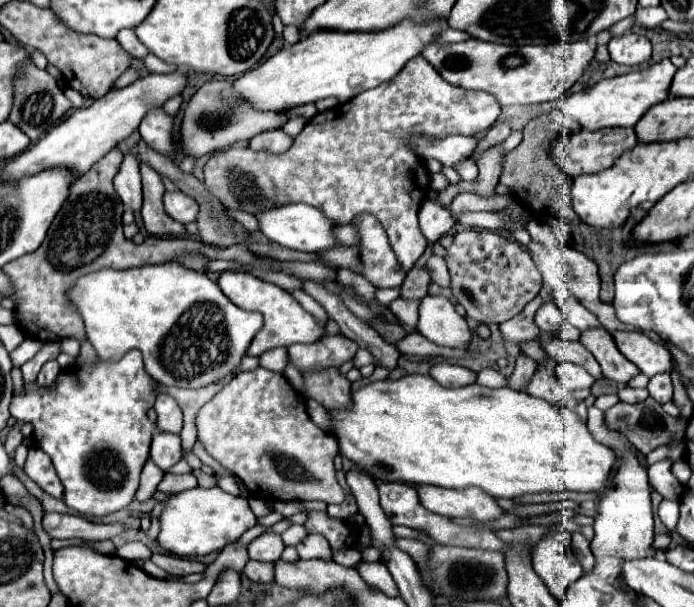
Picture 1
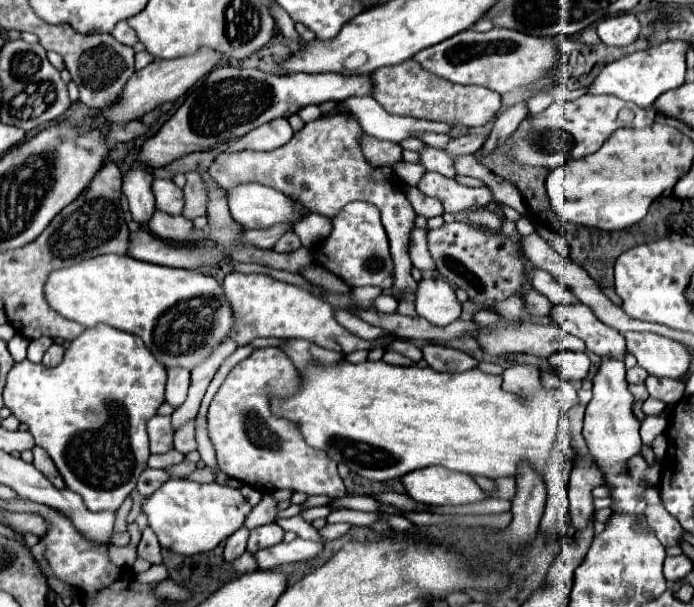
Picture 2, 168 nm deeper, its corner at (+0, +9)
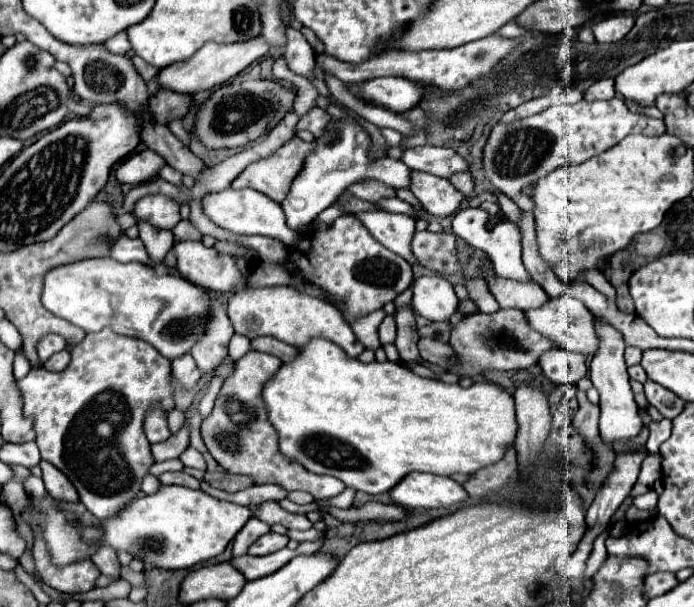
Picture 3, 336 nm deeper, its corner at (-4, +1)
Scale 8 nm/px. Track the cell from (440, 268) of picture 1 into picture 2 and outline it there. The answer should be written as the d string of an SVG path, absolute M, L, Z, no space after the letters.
M413 229L411 233L411 245L409 245L409 255L411 255L411 261L417 269L425 271L435 271L435 261L427 249L427 231L423 229Z

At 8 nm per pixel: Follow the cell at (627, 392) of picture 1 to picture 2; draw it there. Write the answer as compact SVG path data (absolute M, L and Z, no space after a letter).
M639 365L633 367L633 369L627 369L627 383L629 383L629 385L645 383L645 379L647 379L647 373L645 373L645 369L641 369Z

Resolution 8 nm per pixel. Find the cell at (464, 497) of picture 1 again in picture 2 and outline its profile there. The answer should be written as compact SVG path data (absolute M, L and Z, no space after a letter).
M441 467L413 471L405 475L401 481L407 489L407 495L411 495L415 501L425 503L425 505L469 505L469 503L479 503L487 499L487 493L475 483L471 475L449 473L449 469L441 469Z

